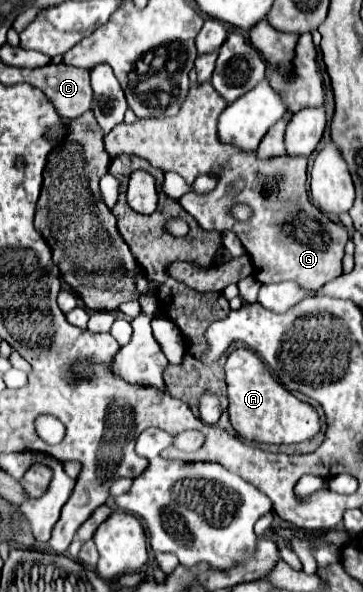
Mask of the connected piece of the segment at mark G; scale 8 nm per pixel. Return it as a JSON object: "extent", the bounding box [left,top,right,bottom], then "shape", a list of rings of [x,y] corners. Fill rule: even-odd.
{"extent":[105,83,347,289],"shape":[[[211,83],[191,85],[177,117],[137,119],[135,123],[123,121],[105,135],[105,149],[111,157],[121,153],[143,157],[153,167],[179,173],[189,185],[199,173],[215,175],[215,191],[207,195],[183,195],[179,199],[183,209],[203,229],[235,231],[247,249],[255,267],[255,277],[261,283],[295,281],[303,289],[321,289],[325,283],[341,275],[343,247],[347,243],[345,227],[333,223],[315,205],[311,205],[305,177],[307,157],[281,155],[261,161],[255,151],[241,151],[219,141],[217,119],[225,105],[225,99],[217,95]],[[233,203],[251,205],[251,219],[245,223],[233,221],[229,215],[229,207]]]}

